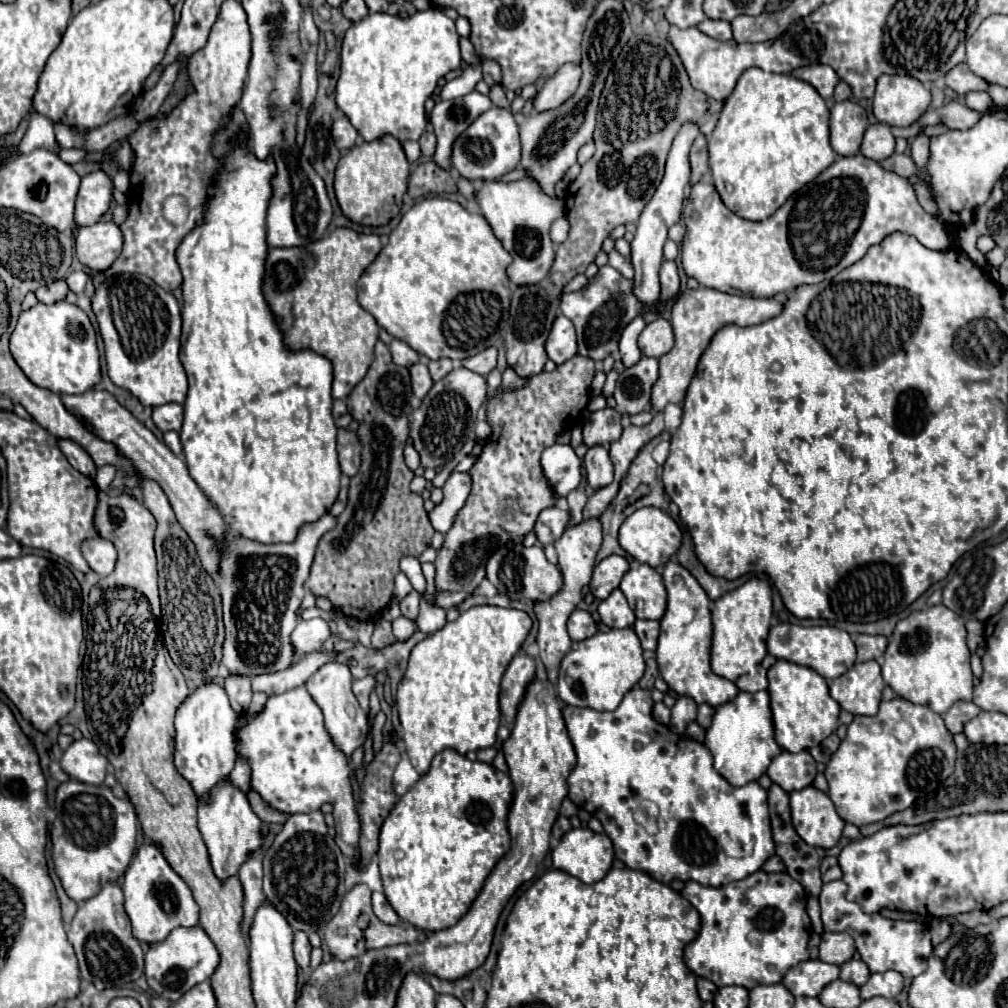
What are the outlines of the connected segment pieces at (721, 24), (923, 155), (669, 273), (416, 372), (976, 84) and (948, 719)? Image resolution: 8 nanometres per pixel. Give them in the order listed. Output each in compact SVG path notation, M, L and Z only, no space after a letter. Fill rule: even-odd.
M702 20L698 24L698 30L702 30L704 34L716 38L716 40L730 40L732 38L732 28L730 28L730 22L724 22L724 20Z
M920 132L920 134L910 142L910 150L912 150L912 160L916 162L916 166L922 168L922 166L928 162L928 136Z
M664 260L662 262L660 284L662 284L660 300L670 300L680 292L680 278L678 278L678 268L676 268L674 260Z
M418 362L410 368L410 374L412 374L412 390L414 390L414 396L418 400L422 400L430 388L432 388L432 378L430 378L430 372L428 372L428 366L426 362Z
M966 62L954 66L944 78L946 78L946 86L952 88L954 92L958 92L958 94L968 94L972 90L986 90L986 86L988 86L988 82L984 78L976 76L968 68Z
M956 702L942 718L946 722L946 728L952 734L958 734L958 732L962 732L962 728L968 720L978 716L978 712L980 712L980 708L974 702Z

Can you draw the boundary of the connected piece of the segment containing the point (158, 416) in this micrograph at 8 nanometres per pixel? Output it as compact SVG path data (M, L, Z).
M172 402L156 406L152 418L162 432L166 432L166 430L176 430L178 432L182 428L182 406L172 404Z

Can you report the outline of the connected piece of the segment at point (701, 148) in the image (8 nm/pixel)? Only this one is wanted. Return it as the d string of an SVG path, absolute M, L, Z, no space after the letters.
M702 132L692 144L690 164L692 164L692 184L696 184L698 178L708 170L708 146L706 146L706 136Z

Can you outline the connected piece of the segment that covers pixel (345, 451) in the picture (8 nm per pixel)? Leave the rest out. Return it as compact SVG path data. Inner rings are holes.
M338 430L338 460L344 474L354 476L360 466L360 442L354 432Z

